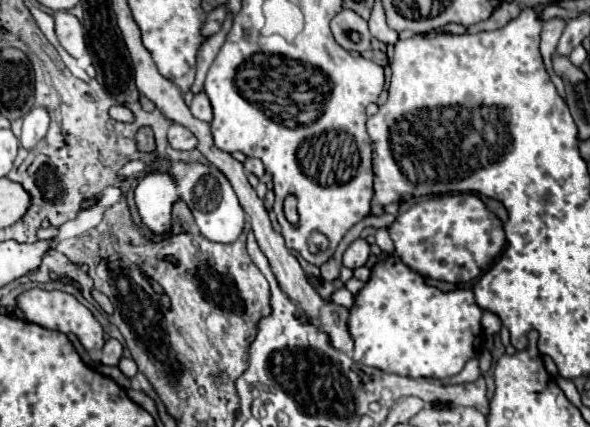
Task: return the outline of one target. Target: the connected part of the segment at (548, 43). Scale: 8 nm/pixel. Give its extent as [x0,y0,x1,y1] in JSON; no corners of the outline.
[541,17,567,98]

